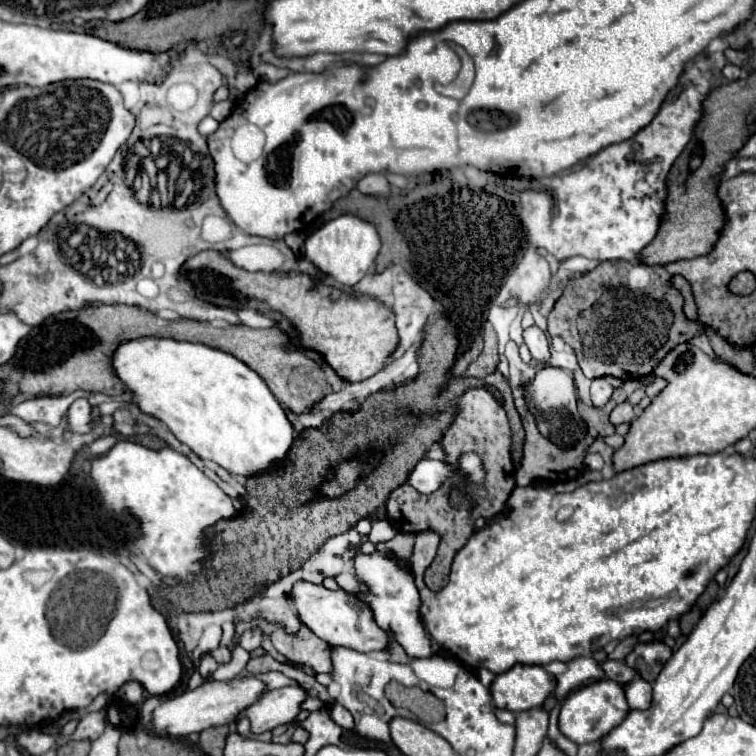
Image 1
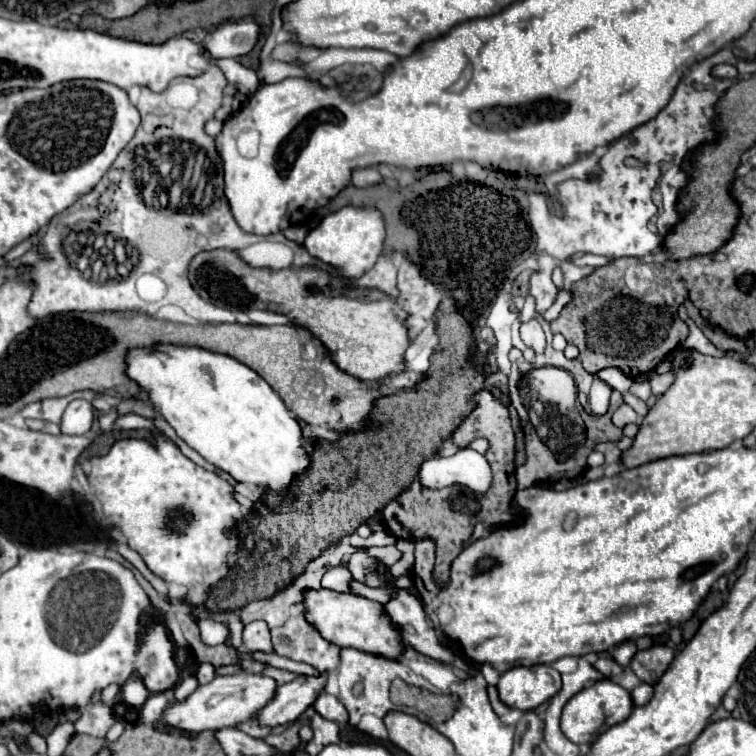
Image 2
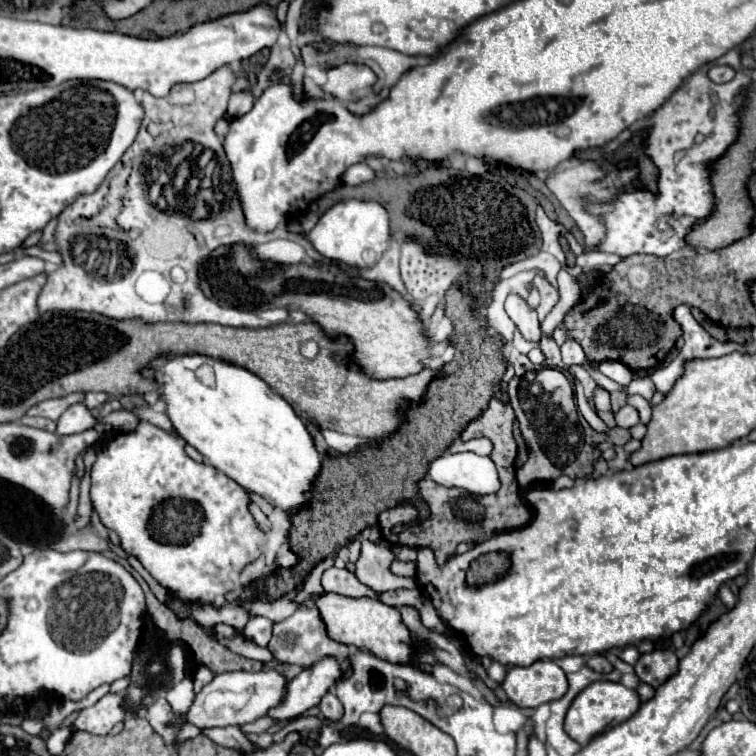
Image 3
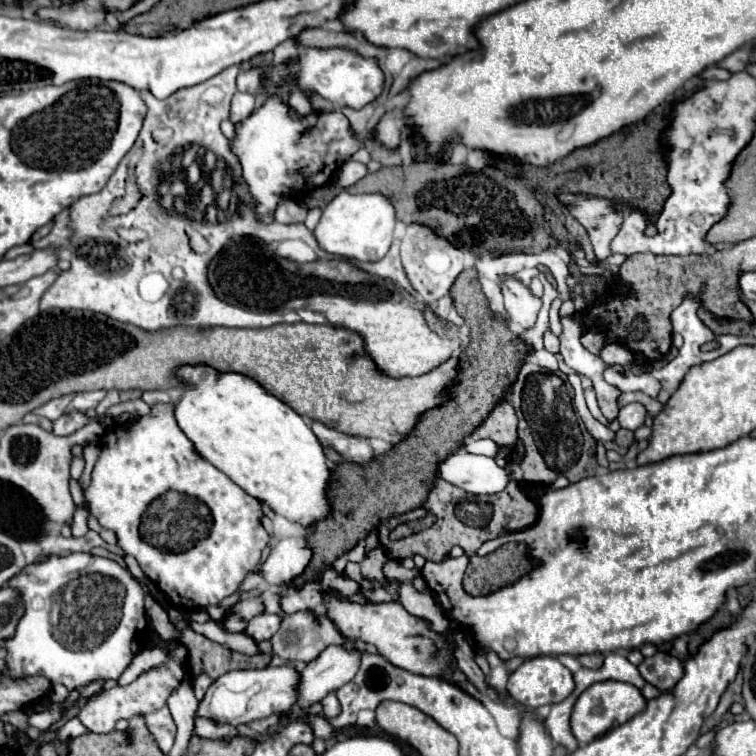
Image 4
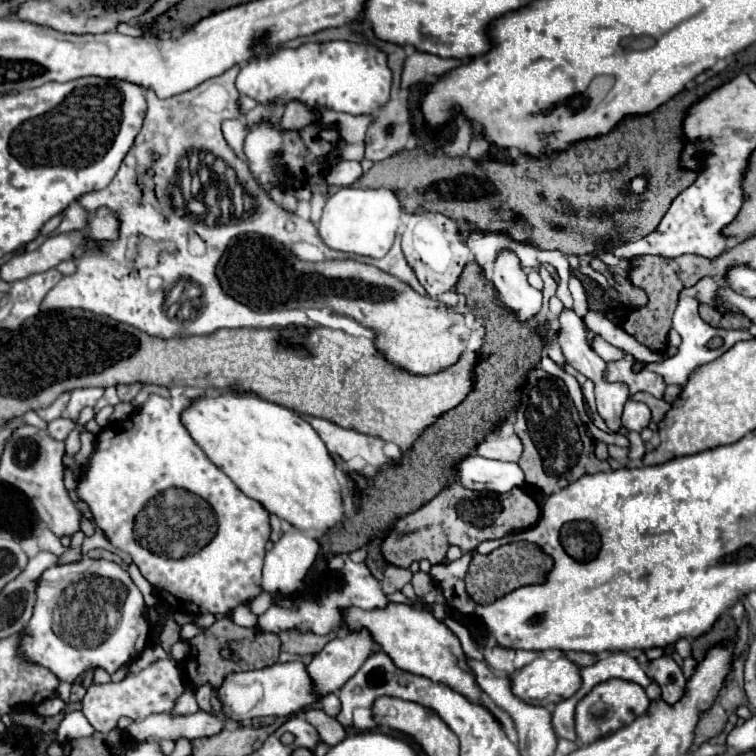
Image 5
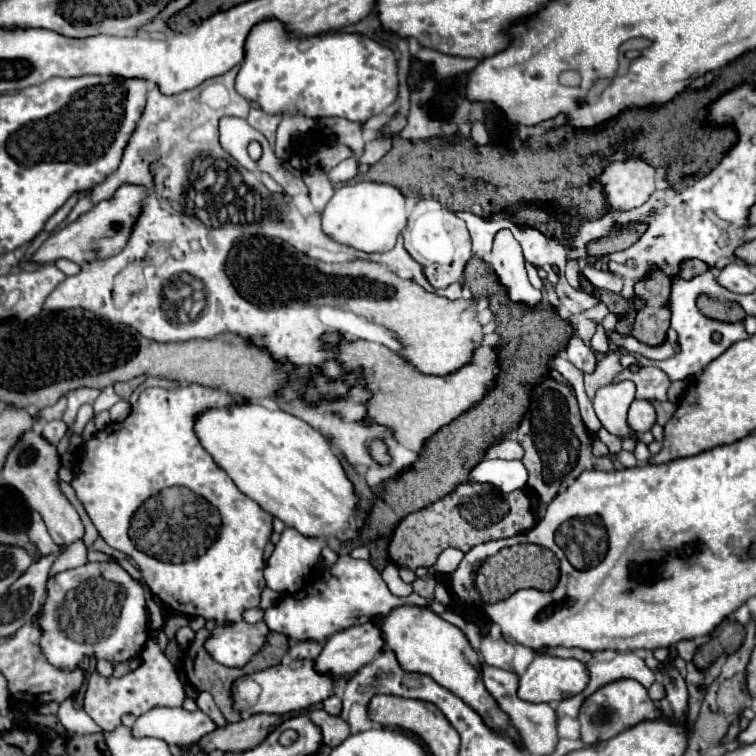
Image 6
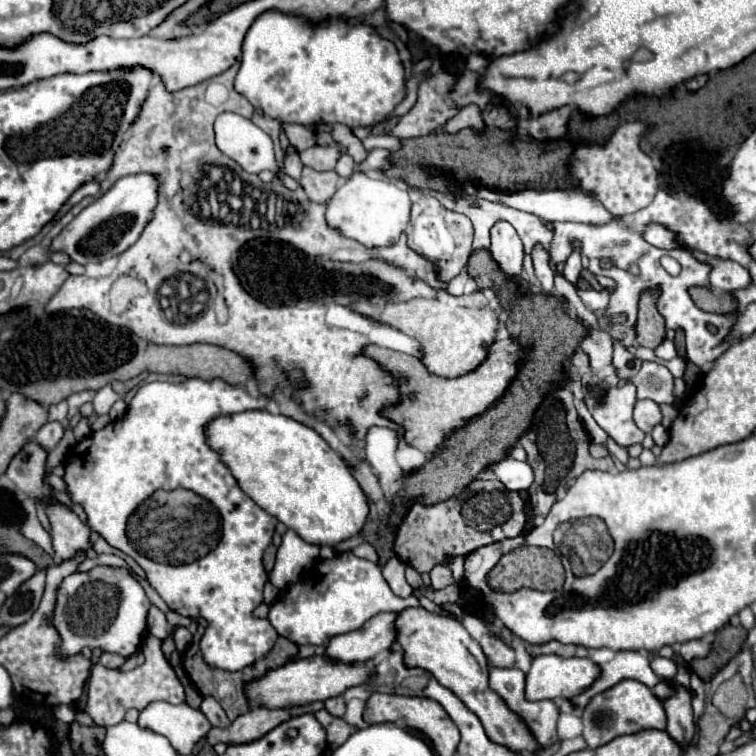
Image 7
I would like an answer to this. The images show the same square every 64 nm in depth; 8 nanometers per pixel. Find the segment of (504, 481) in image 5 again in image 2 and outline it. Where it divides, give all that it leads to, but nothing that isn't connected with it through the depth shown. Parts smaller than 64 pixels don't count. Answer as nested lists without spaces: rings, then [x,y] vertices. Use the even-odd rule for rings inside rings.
[[[464,448],[450,458],[434,456],[426,460],[420,468],[418,480],[426,488],[446,488],[460,484],[470,488],[472,492],[484,494],[492,486],[492,468],[486,456]]]

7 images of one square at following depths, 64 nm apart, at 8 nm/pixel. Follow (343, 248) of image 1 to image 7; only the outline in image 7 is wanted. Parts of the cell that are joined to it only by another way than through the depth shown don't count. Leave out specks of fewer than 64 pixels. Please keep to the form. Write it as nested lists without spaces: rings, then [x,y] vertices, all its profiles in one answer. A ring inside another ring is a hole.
[[[356,170],[330,198],[326,220],[334,228],[340,228],[344,236],[354,238],[368,248],[392,246],[410,224],[410,206],[410,194],[404,184],[384,176],[374,178]]]

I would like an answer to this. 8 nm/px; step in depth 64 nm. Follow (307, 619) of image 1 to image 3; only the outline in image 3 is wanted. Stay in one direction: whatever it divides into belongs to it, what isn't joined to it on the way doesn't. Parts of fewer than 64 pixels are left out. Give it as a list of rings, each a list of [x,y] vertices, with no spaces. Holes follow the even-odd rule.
[[[324,594],[318,596],[316,606],[326,622],[328,636],[336,642],[354,644],[358,648],[366,648],[372,654],[376,654],[382,660],[388,660],[392,664],[414,664],[414,642],[412,634],[402,622],[400,610],[394,606],[386,606],[380,600],[370,598],[348,598],[340,594]]]

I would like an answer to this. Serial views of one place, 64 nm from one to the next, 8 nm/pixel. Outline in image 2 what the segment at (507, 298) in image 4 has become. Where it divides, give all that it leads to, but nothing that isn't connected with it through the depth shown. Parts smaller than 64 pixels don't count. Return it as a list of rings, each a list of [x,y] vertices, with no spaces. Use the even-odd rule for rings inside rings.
[[[532,318],[530,322],[522,322],[520,324],[520,336],[524,340],[526,346],[530,346],[536,354],[542,354],[546,348],[546,338],[544,338],[544,330],[538,324],[536,318]]]

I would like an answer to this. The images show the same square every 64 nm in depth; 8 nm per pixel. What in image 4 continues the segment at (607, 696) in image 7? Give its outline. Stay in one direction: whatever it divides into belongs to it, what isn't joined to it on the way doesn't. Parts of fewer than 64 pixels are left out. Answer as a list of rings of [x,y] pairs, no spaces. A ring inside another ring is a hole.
[[[618,680],[598,682],[598,684],[592,684],[592,688],[588,688],[576,700],[574,710],[572,710],[572,720],[570,720],[572,732],[580,744],[588,744],[594,738],[606,734],[608,730],[632,720],[644,708],[646,708],[646,698],[642,696],[642,692],[636,686],[632,686],[628,682],[618,682]]]

